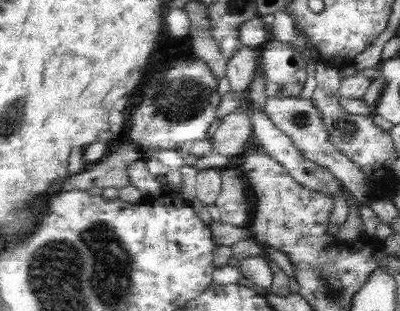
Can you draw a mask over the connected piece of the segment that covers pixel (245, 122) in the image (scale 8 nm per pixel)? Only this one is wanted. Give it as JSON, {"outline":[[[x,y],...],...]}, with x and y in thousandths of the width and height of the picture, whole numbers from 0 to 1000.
{"outline":[[[598,347],[570,367],[528,441],[530,476],[550,502],[598,498],[618,469],[620,444],[630,437],[625,383]]]}

